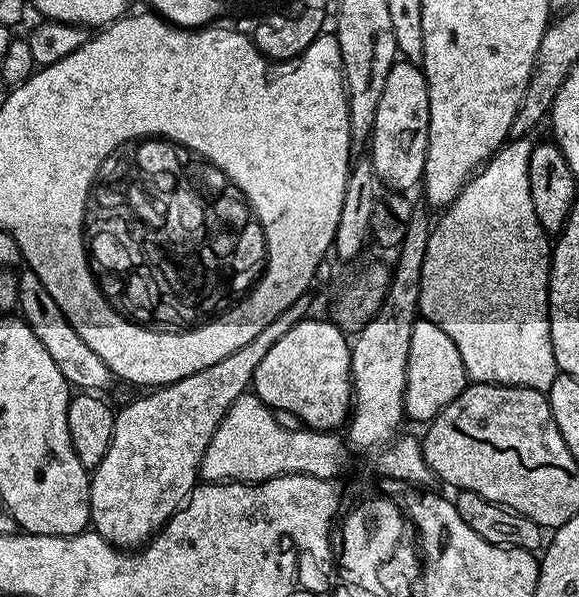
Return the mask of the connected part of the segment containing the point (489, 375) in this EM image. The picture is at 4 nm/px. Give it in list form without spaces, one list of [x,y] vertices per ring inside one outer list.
[[[513,139],[497,150],[496,155],[465,184],[461,195],[444,212],[441,220],[436,220],[435,226],[429,233],[429,244],[423,261],[423,277],[421,278],[421,292],[419,293],[419,311],[424,318],[429,319],[451,341],[455,341],[455,349],[459,349],[459,357],[463,357],[466,376],[475,383],[494,383],[508,387],[530,387],[536,391],[548,392],[549,386],[555,381],[559,373],[555,353],[551,345],[551,329],[549,328],[549,260],[551,258],[551,239],[539,225],[539,217],[535,217],[535,205],[531,205],[531,181],[529,180],[529,166],[534,140]]]

